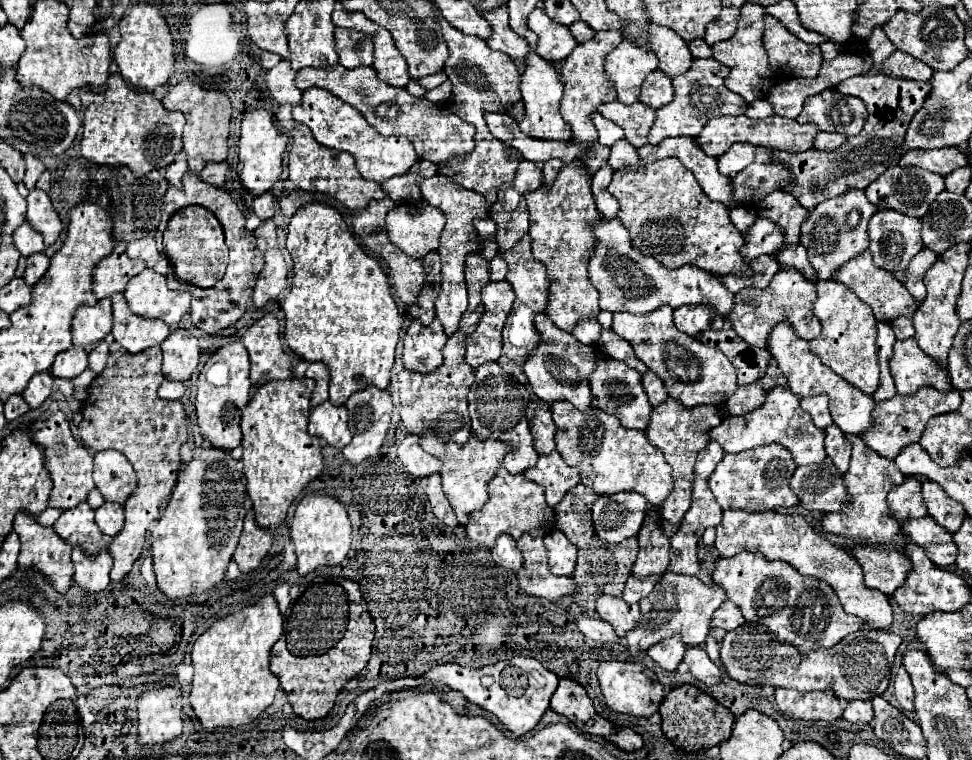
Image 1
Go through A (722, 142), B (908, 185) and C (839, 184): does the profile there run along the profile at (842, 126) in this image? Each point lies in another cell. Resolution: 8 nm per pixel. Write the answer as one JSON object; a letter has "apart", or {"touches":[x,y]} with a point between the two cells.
{"A":{"touches":[808,122]},"B":"apart","C":{"touches":[863,103]}}

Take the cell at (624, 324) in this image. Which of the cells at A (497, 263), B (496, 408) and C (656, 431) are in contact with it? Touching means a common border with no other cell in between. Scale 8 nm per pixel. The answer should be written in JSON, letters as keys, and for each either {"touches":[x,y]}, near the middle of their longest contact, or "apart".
{"A":"apart","B":"apart","C":{"touches":[691,407]}}

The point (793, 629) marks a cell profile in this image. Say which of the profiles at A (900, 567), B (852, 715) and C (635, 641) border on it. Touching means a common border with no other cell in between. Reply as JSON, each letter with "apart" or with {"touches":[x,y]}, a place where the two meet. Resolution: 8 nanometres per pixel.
{"A":"apart","B":"apart","C":{"touches":[722,588]}}

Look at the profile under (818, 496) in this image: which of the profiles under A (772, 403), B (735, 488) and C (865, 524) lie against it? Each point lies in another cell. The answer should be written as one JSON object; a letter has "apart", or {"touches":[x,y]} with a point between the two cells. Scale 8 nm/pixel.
{"A":{"touches":[812,463]},"B":{"touches":[791,488]},"C":{"touches":[846,499]}}

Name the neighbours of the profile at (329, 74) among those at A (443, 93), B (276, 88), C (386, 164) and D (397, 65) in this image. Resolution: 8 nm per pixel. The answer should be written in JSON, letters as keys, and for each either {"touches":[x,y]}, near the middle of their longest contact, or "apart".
{"A":{"touches":[434,101]},"B":{"touches":[294,82]},"C":{"touches":[365,117]},"D":{"touches":[385,81]}}

